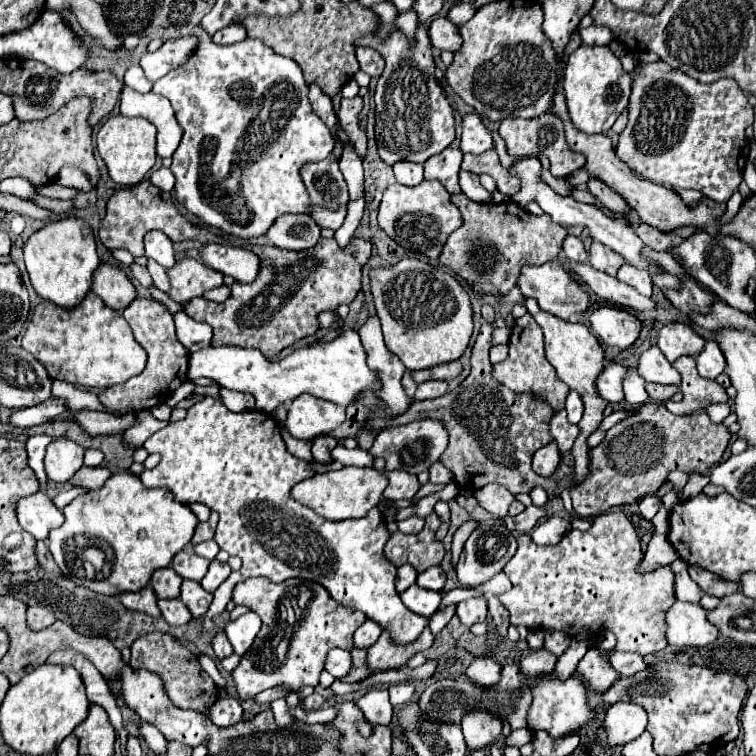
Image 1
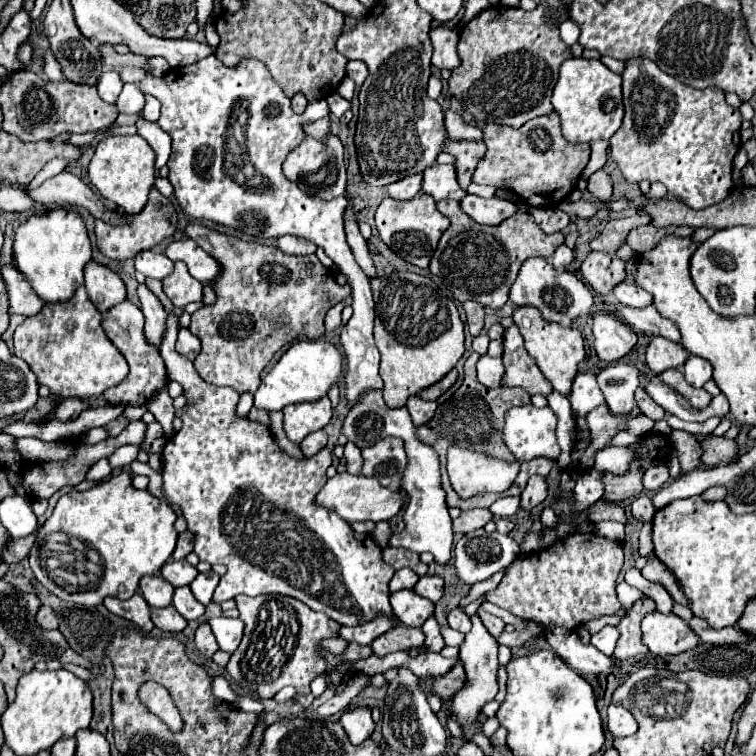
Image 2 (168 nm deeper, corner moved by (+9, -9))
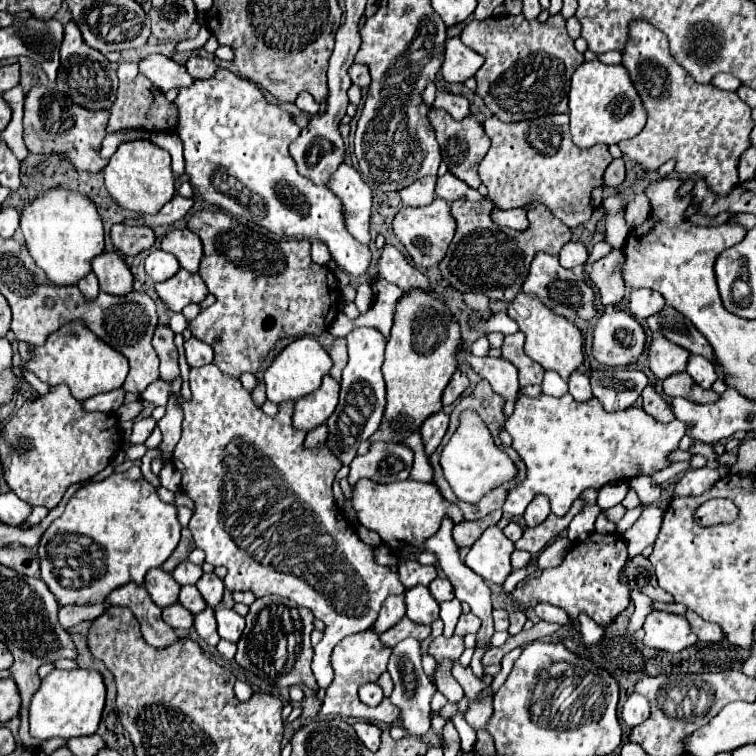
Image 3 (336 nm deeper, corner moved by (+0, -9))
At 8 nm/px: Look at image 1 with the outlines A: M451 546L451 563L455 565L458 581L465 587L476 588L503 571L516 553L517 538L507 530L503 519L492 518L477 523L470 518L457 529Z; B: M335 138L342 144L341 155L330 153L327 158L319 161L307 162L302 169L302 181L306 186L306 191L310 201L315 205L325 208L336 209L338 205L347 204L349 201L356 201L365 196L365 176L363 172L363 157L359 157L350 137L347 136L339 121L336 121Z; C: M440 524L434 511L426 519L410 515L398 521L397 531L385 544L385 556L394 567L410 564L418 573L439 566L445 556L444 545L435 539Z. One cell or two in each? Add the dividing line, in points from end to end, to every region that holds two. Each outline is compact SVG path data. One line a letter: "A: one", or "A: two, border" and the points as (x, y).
A: two, border (477, 523), (467, 536), (457, 562), (454, 564)
B: two, border (339, 157), (338, 166), (347, 186), (349, 200)
C: two, border (425, 519), (422, 529), (418, 533), (406, 534), (397, 531)

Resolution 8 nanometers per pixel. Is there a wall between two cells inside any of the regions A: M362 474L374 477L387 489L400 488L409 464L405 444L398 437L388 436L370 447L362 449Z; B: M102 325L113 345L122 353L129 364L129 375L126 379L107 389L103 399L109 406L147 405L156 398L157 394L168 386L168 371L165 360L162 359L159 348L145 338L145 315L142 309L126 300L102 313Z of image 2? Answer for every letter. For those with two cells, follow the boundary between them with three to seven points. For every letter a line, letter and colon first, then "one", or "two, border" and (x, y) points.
A: one
B: one

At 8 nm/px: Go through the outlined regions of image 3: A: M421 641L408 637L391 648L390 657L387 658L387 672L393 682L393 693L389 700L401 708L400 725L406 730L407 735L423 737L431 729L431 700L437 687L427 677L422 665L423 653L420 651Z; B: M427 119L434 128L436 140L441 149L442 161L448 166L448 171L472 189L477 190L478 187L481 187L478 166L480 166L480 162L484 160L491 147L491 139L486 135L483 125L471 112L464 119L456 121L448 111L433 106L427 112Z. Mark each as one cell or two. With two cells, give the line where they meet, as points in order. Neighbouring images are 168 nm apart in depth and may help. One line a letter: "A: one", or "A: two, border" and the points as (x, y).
A: one
B: one

